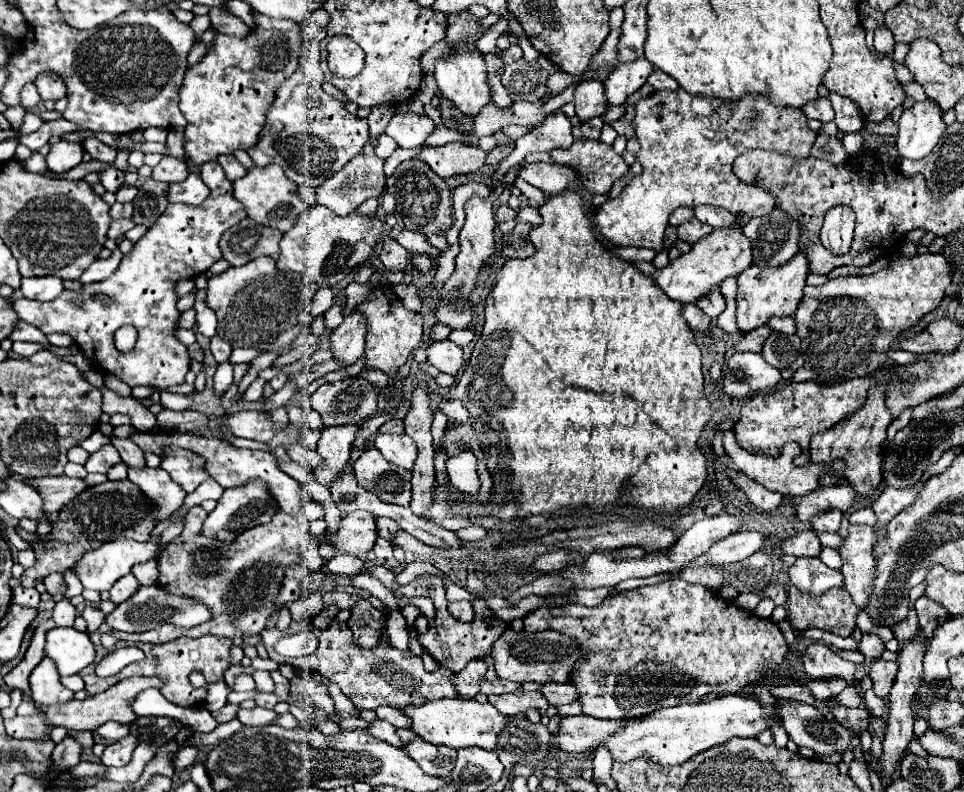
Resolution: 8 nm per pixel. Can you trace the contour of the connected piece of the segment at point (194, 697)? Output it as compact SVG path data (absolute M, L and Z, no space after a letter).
M96 629L96 631L90 635L92 643L94 643L94 647L96 647L96 661L94 661L92 665L88 665L88 667L80 673L80 677L82 677L84 683L86 683L86 691L88 691L90 695L100 693L100 691L106 691L108 687L116 685L118 681L122 681L122 679L126 679L126 677L158 677L158 679L164 681L164 685L162 685L160 691L168 701L172 701L174 705L180 705L180 707L198 707L198 705L204 703L204 699L206 699L206 689L196 689L196 687L192 687L192 683L190 683L190 679L188 679L190 673L192 673L192 671L202 671L206 683L214 683L214 681L222 679L224 673L226 673L226 669L230 667L230 647L232 647L232 641L230 641L230 639L226 639L226 637L216 637L216 635L204 635L204 637L200 637L200 639L180 637L180 639L168 641L168 643L160 643L160 645L136 643L140 649L144 649L146 659L140 661L140 663L128 665L124 671L120 671L120 673L114 675L114 677L100 679L100 677L96 677L96 673L94 673L94 667L98 665L98 661L102 661L110 651L128 645L126 641L118 641L112 649L102 647L102 643L100 643L102 631L104 631L104 629Z

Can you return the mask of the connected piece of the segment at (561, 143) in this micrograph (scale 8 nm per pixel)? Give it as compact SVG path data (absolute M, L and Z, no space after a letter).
M556 111L556 113L548 115L540 127L528 131L526 137L520 137L516 141L516 147L501 162L492 179L501 181L504 178L503 176L518 162L521 162L528 153L568 149L572 143L574 143L574 137L572 137L570 119L564 113Z

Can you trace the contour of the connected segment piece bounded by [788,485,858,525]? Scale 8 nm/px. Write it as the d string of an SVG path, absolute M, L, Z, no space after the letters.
M832 485L832 487L818 487L816 491L788 499L788 503L796 509L796 519L804 525L810 525L812 517L820 515L824 509L836 507L842 511L848 511L858 503L858 497L852 493L852 489L844 485Z

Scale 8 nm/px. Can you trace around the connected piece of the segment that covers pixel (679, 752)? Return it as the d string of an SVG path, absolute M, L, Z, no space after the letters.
M724 695L712 701L682 703L666 709L652 711L640 719L628 721L624 729L612 733L608 739L596 743L592 749L584 751L584 757L594 757L594 751L602 745L610 751L614 761L632 761L636 757L646 757L658 765L682 765L690 757L730 741L732 737L756 737L762 729L768 729L768 711L754 699L740 695Z

